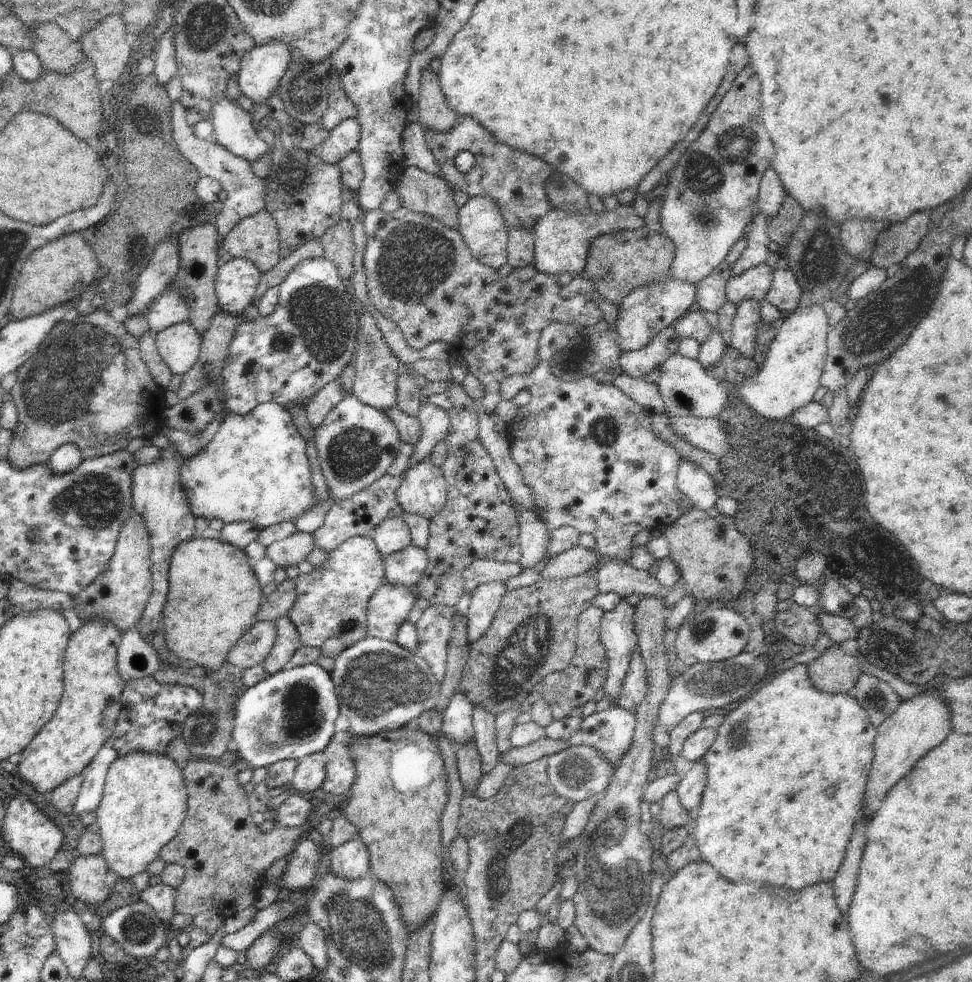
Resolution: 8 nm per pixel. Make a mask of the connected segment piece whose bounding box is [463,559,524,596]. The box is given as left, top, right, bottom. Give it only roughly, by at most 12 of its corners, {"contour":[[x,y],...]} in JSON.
{"contour":[[478,559],[463,572],[463,592],[506,582],[524,569],[520,562]]}

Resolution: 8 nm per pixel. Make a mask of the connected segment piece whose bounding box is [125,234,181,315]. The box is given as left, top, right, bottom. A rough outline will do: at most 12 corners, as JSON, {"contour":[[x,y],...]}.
{"contour":[[180,236],[155,248],[138,277],[128,315],[142,312],[173,281]]}

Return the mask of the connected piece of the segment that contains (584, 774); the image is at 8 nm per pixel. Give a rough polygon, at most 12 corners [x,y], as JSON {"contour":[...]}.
{"contour":[[574,745],[546,761],[557,794],[575,803],[602,793],[616,766]]}

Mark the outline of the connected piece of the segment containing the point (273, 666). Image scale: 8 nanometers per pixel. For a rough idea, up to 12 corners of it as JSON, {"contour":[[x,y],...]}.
{"contour":[[288,615],[275,620],[276,640],[262,663],[269,676],[302,646]]}

